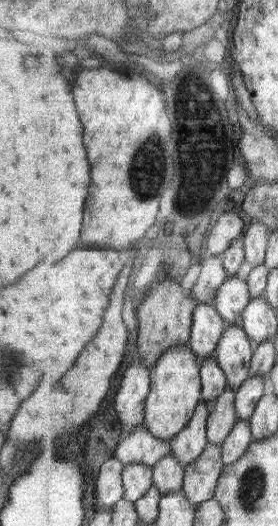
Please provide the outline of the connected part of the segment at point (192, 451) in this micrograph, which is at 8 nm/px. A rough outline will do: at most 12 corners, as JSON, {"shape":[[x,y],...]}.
{"shape":[[200,403],[195,418],[172,439],[183,464],[199,459],[212,442],[212,408]]}

